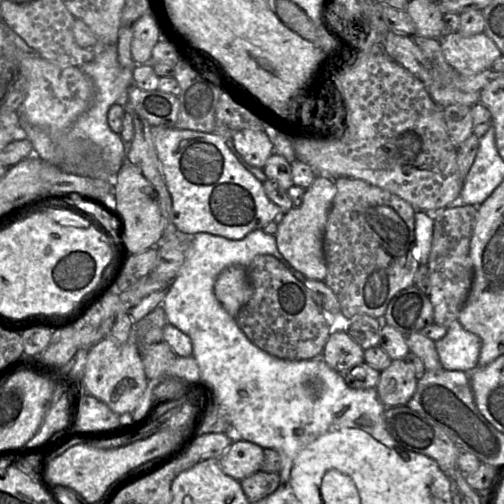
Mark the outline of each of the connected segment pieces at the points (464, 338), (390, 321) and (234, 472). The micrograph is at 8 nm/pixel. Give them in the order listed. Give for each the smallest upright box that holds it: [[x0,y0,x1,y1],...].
[[435,321,481,373],[382,285,434,337],[219,441,264,481]]

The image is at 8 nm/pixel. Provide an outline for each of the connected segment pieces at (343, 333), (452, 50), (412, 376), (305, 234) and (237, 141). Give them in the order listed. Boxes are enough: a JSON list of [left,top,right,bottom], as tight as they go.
[[321,327,364,375],[438,32,502,76],[376,360,418,407],[272,177,336,281],[231,130,274,169]]

